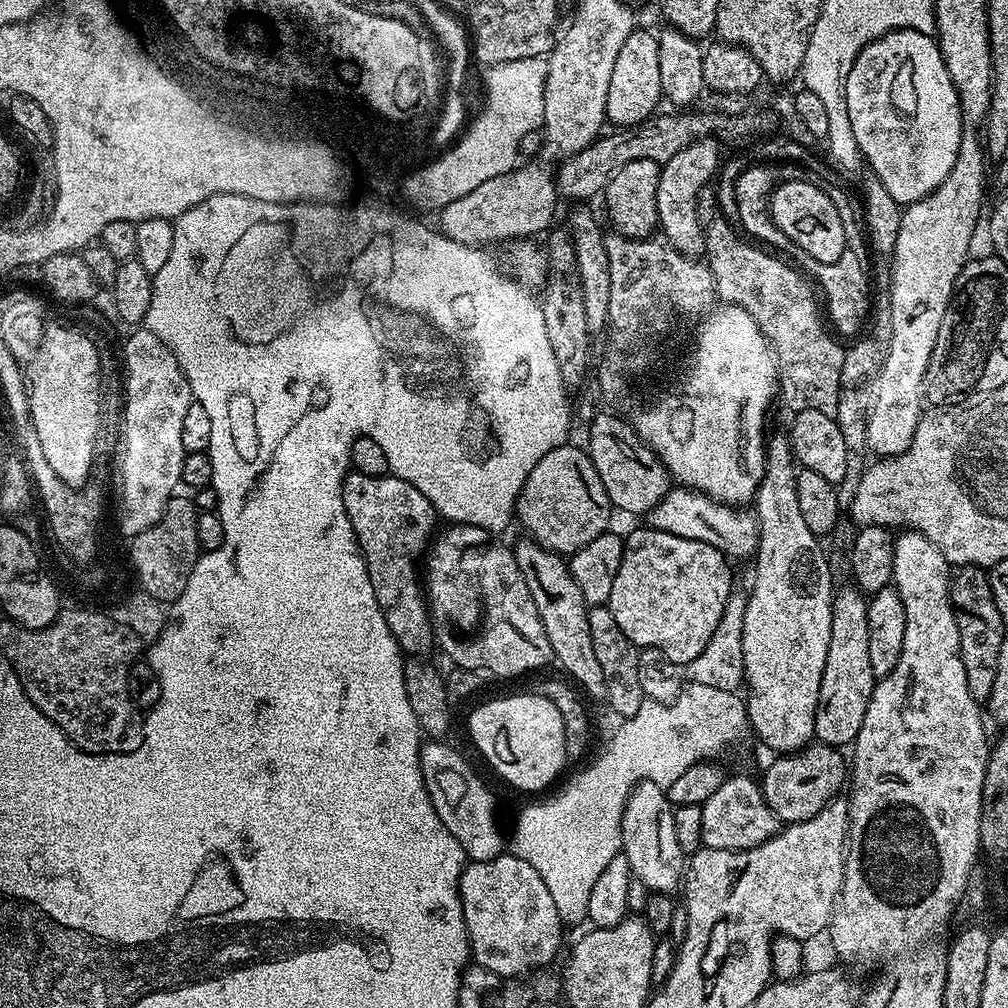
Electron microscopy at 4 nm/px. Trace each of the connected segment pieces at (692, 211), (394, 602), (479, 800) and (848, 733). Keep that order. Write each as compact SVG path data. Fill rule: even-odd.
M712 138L698 140L686 149L680 150L660 169L660 181L656 195L658 198L658 224L662 229L664 239L672 243L683 256L695 257L704 247L704 233L699 214L696 212L696 199L699 198L700 188L704 185L711 185L721 167L722 159L720 160L720 152L716 149L716 145L718 145L717 141Z
M355 470L349 471L348 477L344 480L344 509L350 518L352 532L356 536L356 545L364 556L370 582L374 586L376 601L380 603L390 634L394 634L394 638L400 643L401 653L424 654L431 644L433 647L434 625L422 580L420 584L420 576L416 573L416 563L419 562L420 555L423 552L425 555L433 543L434 533L437 531L438 513L436 507L430 502L430 498L426 498L423 487L401 476L395 476L395 474L367 476Z
M428 742L420 749L420 769L428 797L469 861L492 860L505 851L504 836L496 821L496 800L491 790L480 781L479 774L444 743L448 742Z
M844 586L832 600L830 646L826 650L826 666L822 670L822 686L816 707L815 739L832 748L851 745L866 718L866 706L876 689L878 677L870 670L870 622L868 600L855 586Z

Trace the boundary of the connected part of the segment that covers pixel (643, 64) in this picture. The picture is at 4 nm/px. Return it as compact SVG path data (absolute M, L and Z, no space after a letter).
M634 30L618 58L614 58L614 71L610 73L610 90L606 94L605 117L616 126L641 125L653 115L662 104L662 81L658 75L658 36L654 31L640 32Z

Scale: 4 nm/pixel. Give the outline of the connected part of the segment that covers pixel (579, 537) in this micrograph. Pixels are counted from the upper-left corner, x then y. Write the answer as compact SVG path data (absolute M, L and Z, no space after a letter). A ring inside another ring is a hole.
M565 442L558 448L552 448L530 470L526 482L516 499L515 519L525 528L529 537L535 538L548 551L559 554L571 554L582 550L586 542L594 542L602 533L609 531L608 519L614 515L610 498L606 494L606 486L602 486L602 478L598 478L598 470L594 470L594 462L588 457L583 447L571 448Z

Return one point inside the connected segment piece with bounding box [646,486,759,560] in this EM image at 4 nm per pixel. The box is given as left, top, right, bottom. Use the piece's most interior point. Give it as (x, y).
(687, 513)

